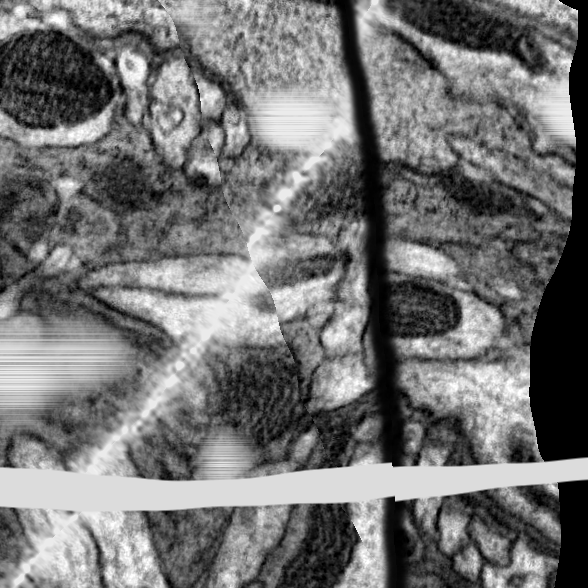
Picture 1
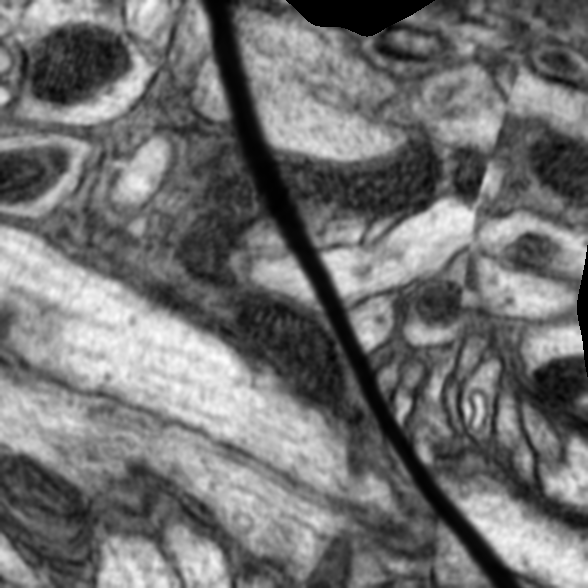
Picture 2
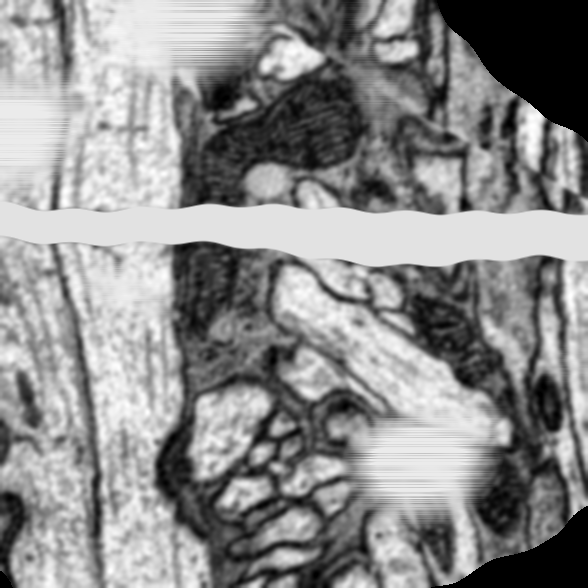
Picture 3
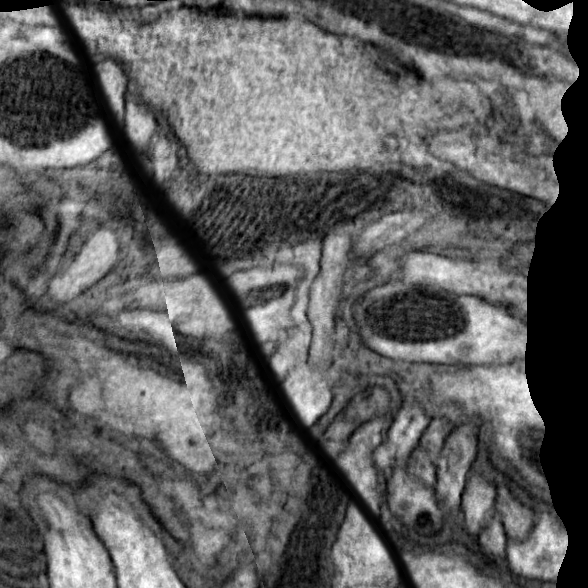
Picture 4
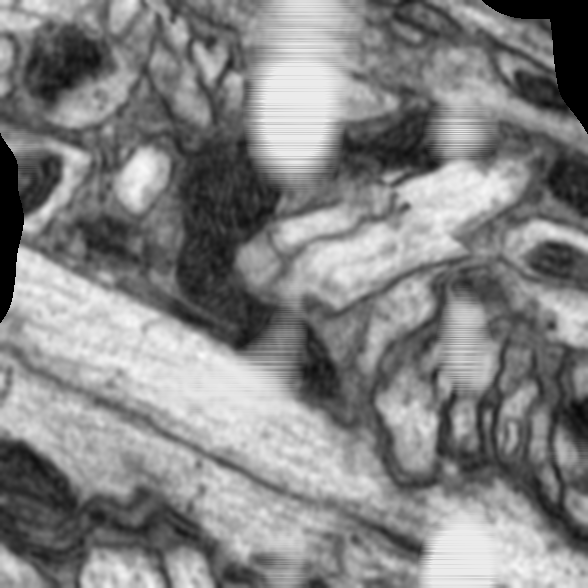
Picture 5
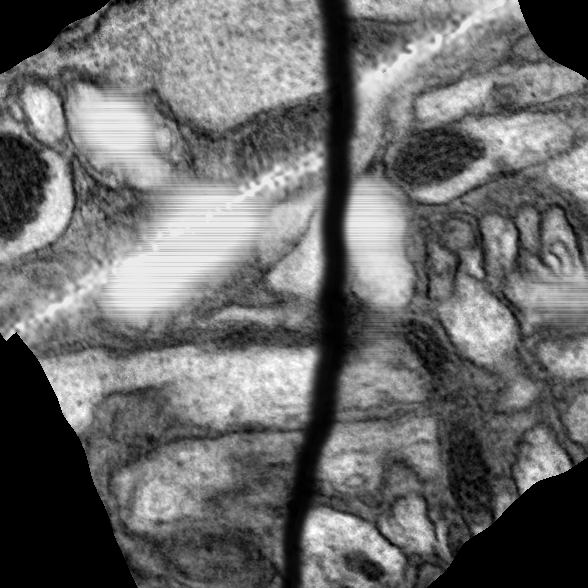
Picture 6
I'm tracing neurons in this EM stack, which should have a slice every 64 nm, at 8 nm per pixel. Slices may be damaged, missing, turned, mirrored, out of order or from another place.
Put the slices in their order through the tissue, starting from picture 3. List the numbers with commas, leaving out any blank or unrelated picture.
3, 5, 2, 6, 4, 1

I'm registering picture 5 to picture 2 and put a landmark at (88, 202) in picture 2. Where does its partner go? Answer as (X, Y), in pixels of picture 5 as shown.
(82, 217)

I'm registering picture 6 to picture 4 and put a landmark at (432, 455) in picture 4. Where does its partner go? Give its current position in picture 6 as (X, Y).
(539, 258)

